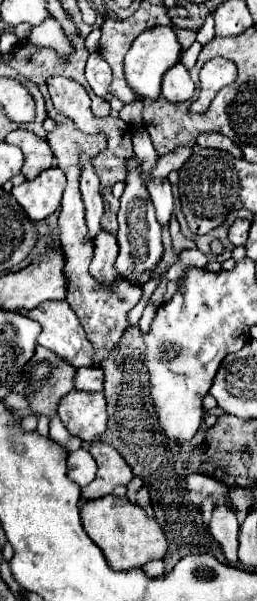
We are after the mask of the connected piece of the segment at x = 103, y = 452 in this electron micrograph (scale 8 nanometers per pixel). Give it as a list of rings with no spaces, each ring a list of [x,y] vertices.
[[[95,441],[89,447],[89,453],[97,461],[97,477],[81,489],[83,499],[99,499],[103,495],[113,493],[117,485],[127,485],[133,479],[131,467],[125,463],[125,459],[117,453],[117,449],[109,443]]]

